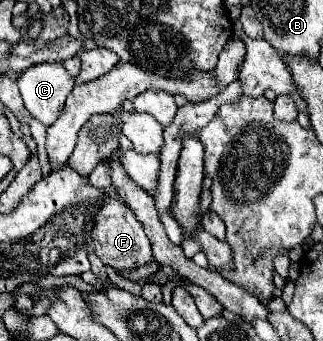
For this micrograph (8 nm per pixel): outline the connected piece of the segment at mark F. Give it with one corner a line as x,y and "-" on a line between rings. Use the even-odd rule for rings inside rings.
111,192
107,196
105,204
101,206
101,210
95,216
93,246
95,246
95,254
103,260
103,264
113,266
117,272
131,272
139,266
153,262
151,244
149,244
149,238
145,236
143,226
139,224
135,214
125,206
125,202
115,192

